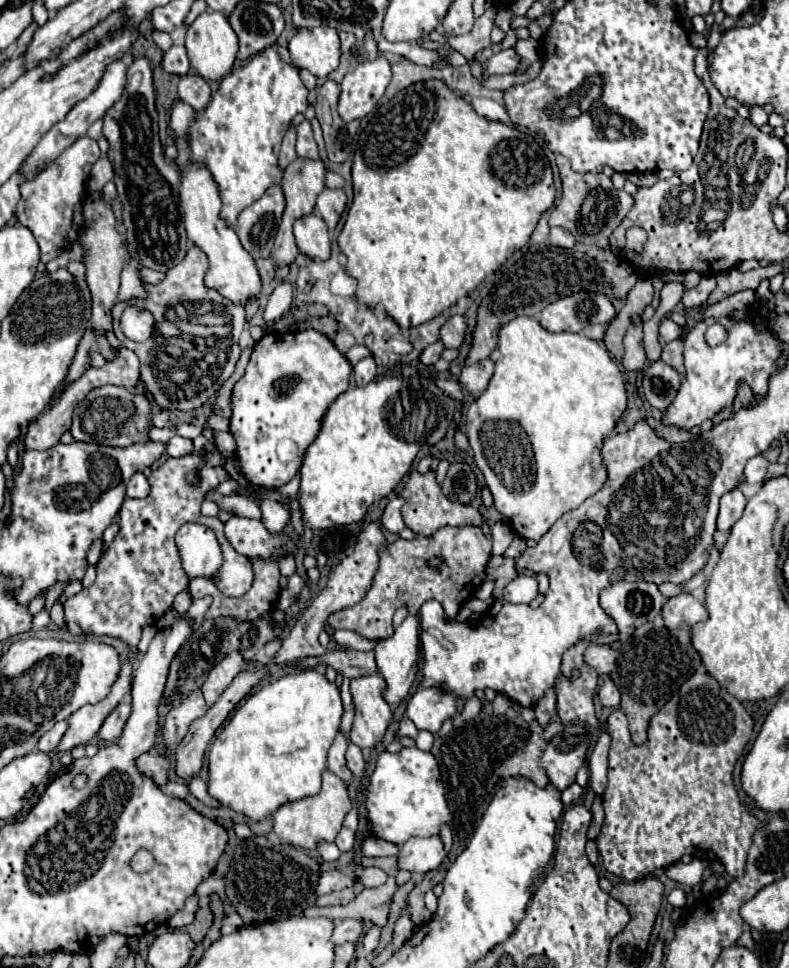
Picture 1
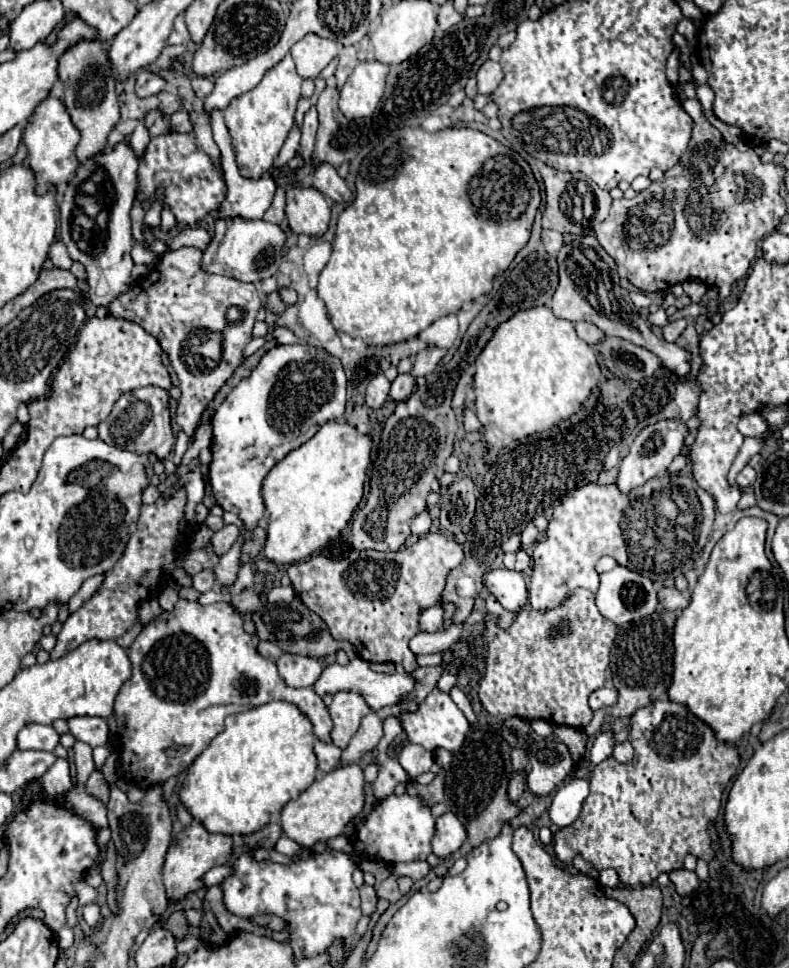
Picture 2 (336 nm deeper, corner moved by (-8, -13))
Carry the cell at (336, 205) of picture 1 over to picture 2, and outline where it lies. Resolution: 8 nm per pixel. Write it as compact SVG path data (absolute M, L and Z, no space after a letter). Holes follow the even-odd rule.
M319 163L313 169L313 187L317 187L325 197L329 197L331 201L349 201L351 199L351 191L345 183L345 179L339 177L337 169L331 163Z

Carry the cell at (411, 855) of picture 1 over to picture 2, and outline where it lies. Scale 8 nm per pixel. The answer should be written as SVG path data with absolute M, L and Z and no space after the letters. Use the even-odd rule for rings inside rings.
M447 811L441 817L437 817L435 837L431 843L435 855L439 855L439 857L451 855L453 851L457 851L463 845L465 839L467 839L467 831L453 811Z

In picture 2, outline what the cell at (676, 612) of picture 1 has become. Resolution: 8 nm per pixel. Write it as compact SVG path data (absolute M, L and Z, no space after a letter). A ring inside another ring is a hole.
M661 587L659 589L659 603L667 611L681 611L689 605L689 599L685 599L683 593L679 593L675 587Z

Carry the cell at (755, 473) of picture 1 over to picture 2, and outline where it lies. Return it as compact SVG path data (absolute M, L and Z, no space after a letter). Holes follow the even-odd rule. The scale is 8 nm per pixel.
M745 465L743 471L737 475L737 485L739 485L741 489L747 489L747 487L751 487L753 483L755 483L755 469L749 467L749 465Z

